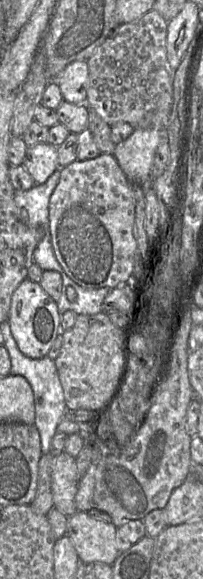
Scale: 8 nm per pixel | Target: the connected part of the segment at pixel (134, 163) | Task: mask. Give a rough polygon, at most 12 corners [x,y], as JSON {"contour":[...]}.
{"contour":[[164,127],[137,128],[113,156],[133,185],[150,184]]}

